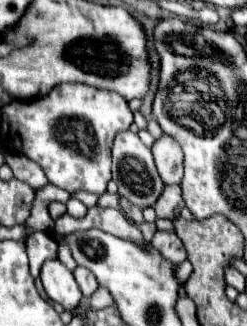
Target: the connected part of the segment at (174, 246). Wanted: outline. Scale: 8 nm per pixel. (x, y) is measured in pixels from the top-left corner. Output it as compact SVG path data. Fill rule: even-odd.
M156 230L154 238L152 238L152 246L158 248L164 258L168 258L168 260L172 260L172 262L176 262L176 264L180 264L180 262L184 262L184 260L188 258L182 240L180 240L178 234L174 234L174 232Z

